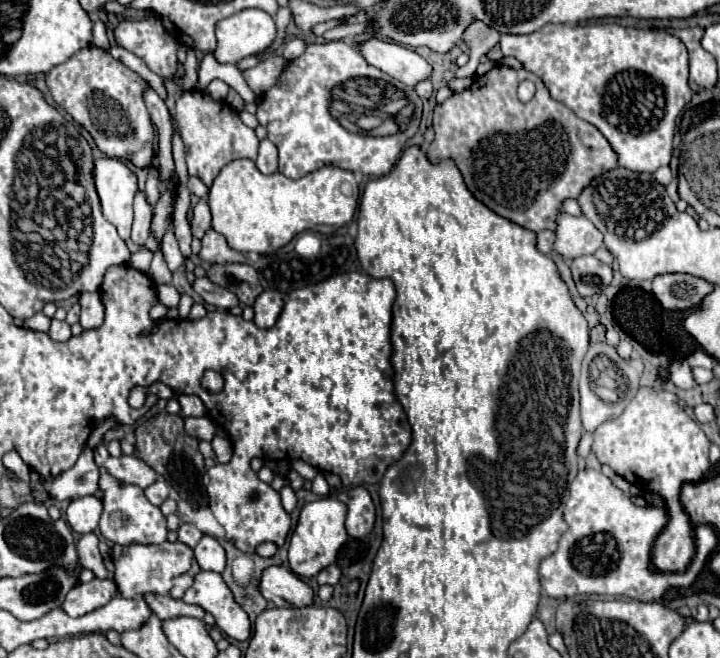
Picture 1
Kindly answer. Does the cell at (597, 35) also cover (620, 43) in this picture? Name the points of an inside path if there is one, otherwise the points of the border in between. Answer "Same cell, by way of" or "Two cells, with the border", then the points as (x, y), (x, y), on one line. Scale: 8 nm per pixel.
Same cell, by way of (614, 39)

